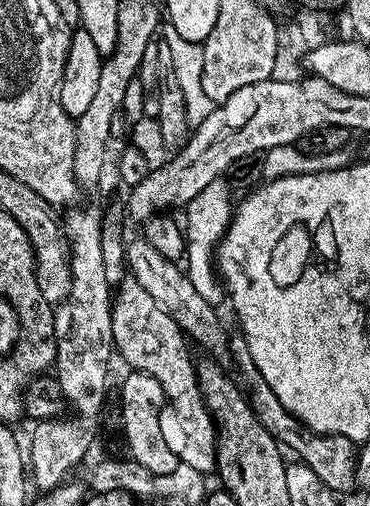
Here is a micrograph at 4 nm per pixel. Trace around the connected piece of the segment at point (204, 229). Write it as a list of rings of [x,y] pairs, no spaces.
[[[225,177],[217,178],[207,187],[198,192],[196,196],[186,203],[182,215],[183,233],[186,235],[186,253],[184,255],[184,269],[196,292],[208,304],[216,308],[225,303],[225,285],[218,279],[216,262],[216,249],[233,217],[234,204],[230,202],[232,189]]]

